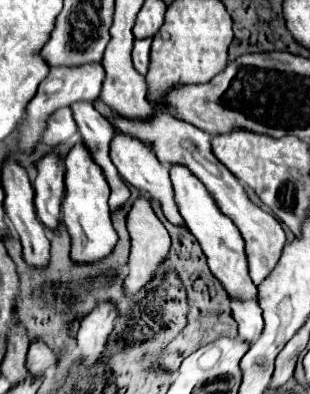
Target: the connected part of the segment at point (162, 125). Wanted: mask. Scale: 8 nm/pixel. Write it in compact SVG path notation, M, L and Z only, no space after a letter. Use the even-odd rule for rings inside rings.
M100 98L92 102L92 106L120 132L132 136L132 138L138 138L140 142L144 142L150 150L154 150L156 158L162 162L162 164L170 164L170 166L186 166L204 186L206 190L212 194L212 198L216 200L220 212L224 216L228 216L242 240L244 240L244 252L246 252L246 262L248 262L248 274L250 274L250 280L260 284L272 270L272 266L276 266L276 262L280 260L280 254L282 254L282 248L286 244L286 234L280 226L280 222L270 214L270 212L264 212L262 208L258 208L246 194L244 186L234 178L234 174L222 166L222 162L216 160L216 156L212 154L212 148L210 148L210 140L212 136L210 134L204 134L202 130L198 130L196 126L184 122L184 120L178 120L174 118L172 114L168 112L162 112L162 110L156 110L150 118L144 118L144 120L130 120L130 118L124 118L120 114L116 114L110 106L106 106Z

